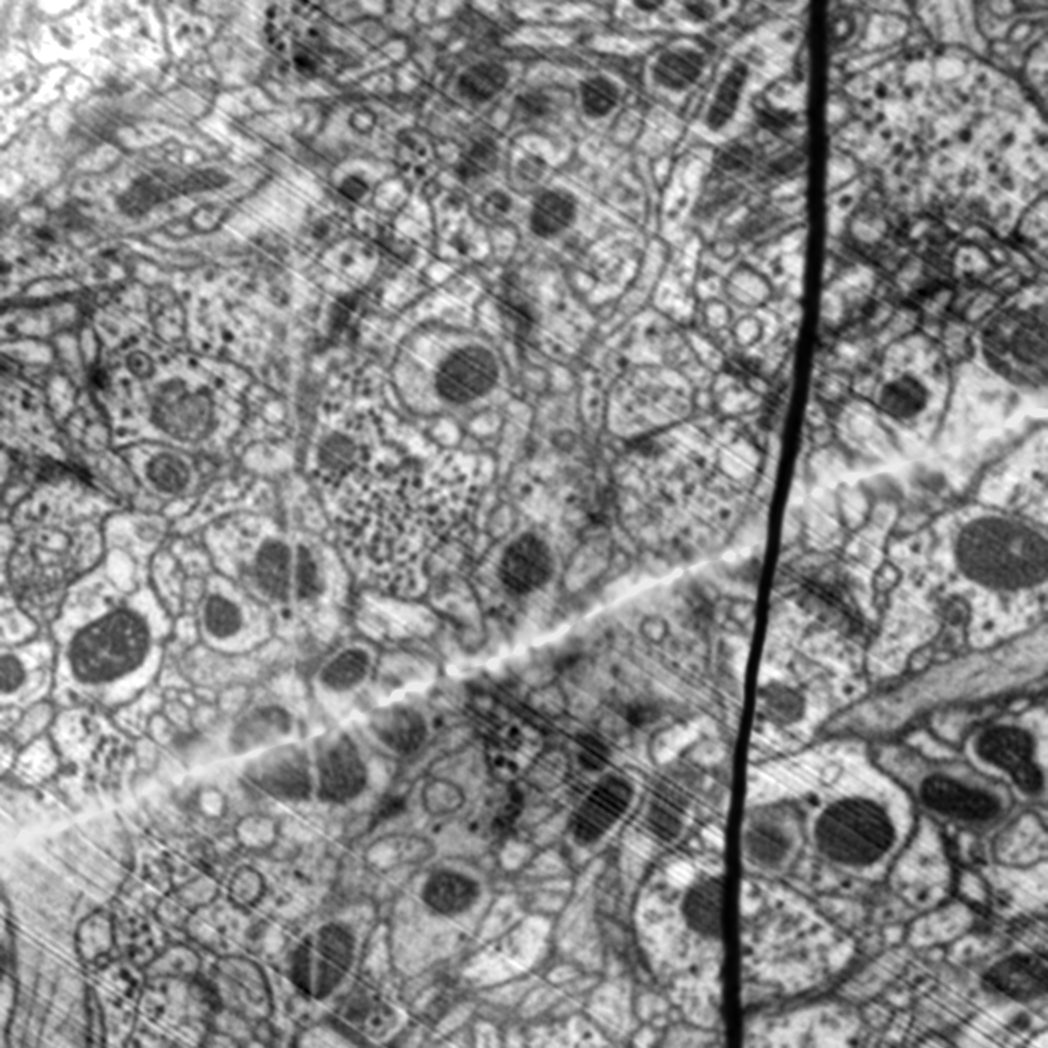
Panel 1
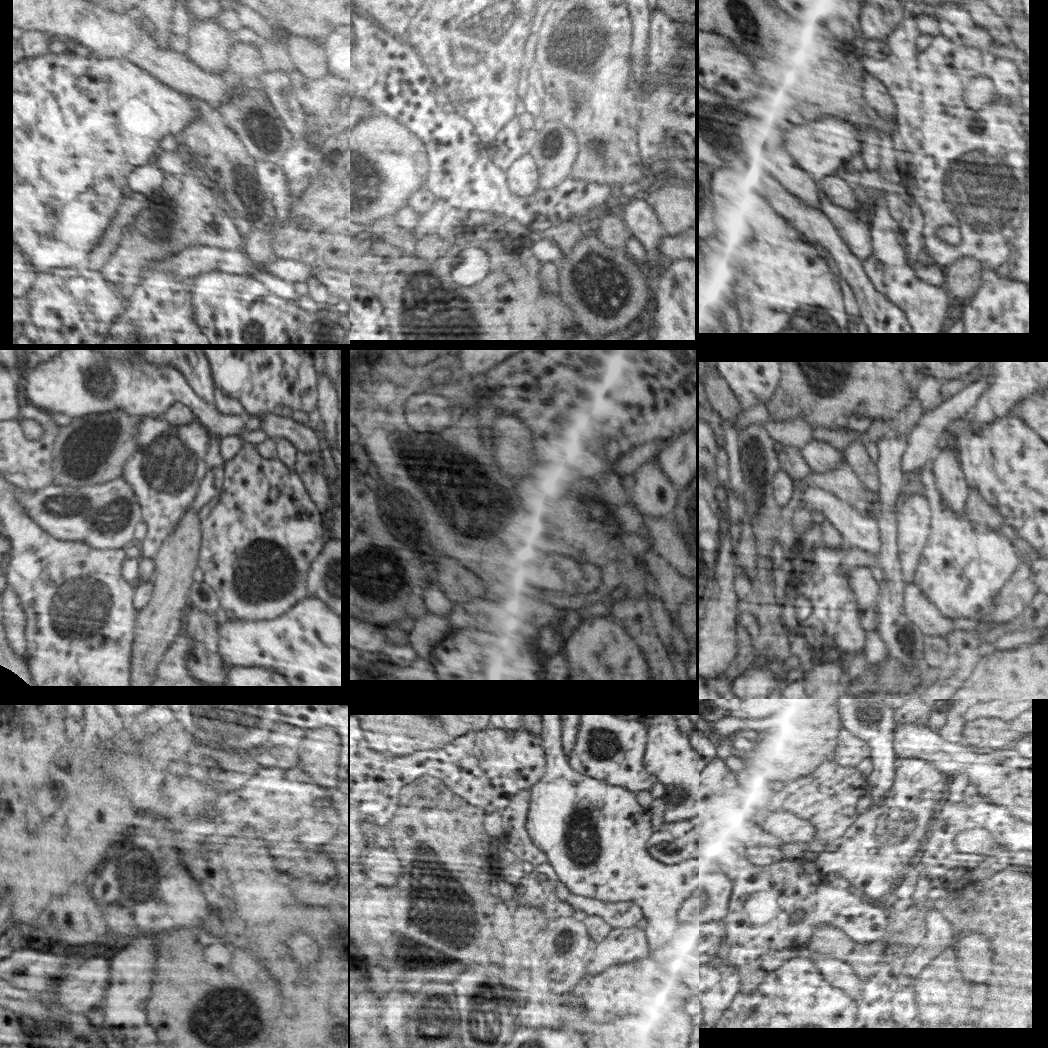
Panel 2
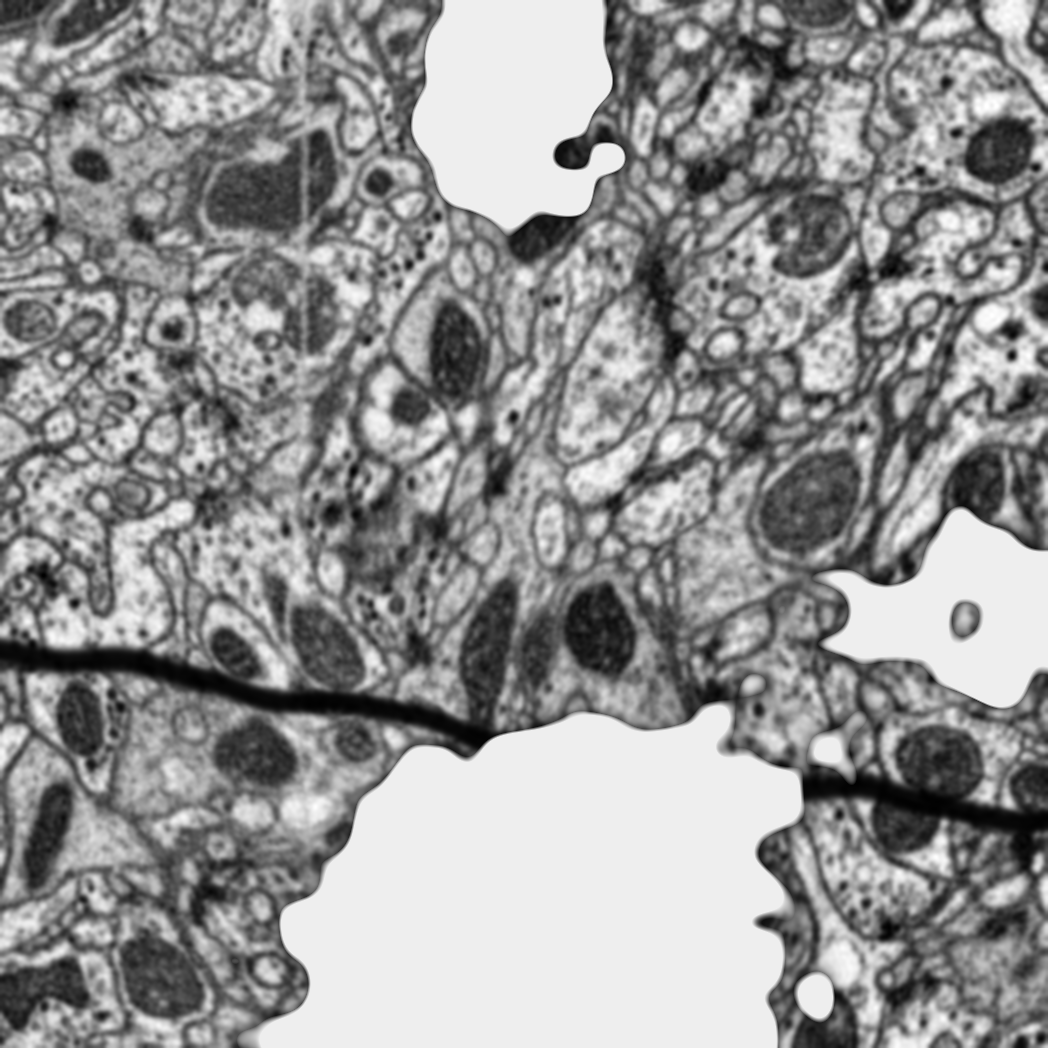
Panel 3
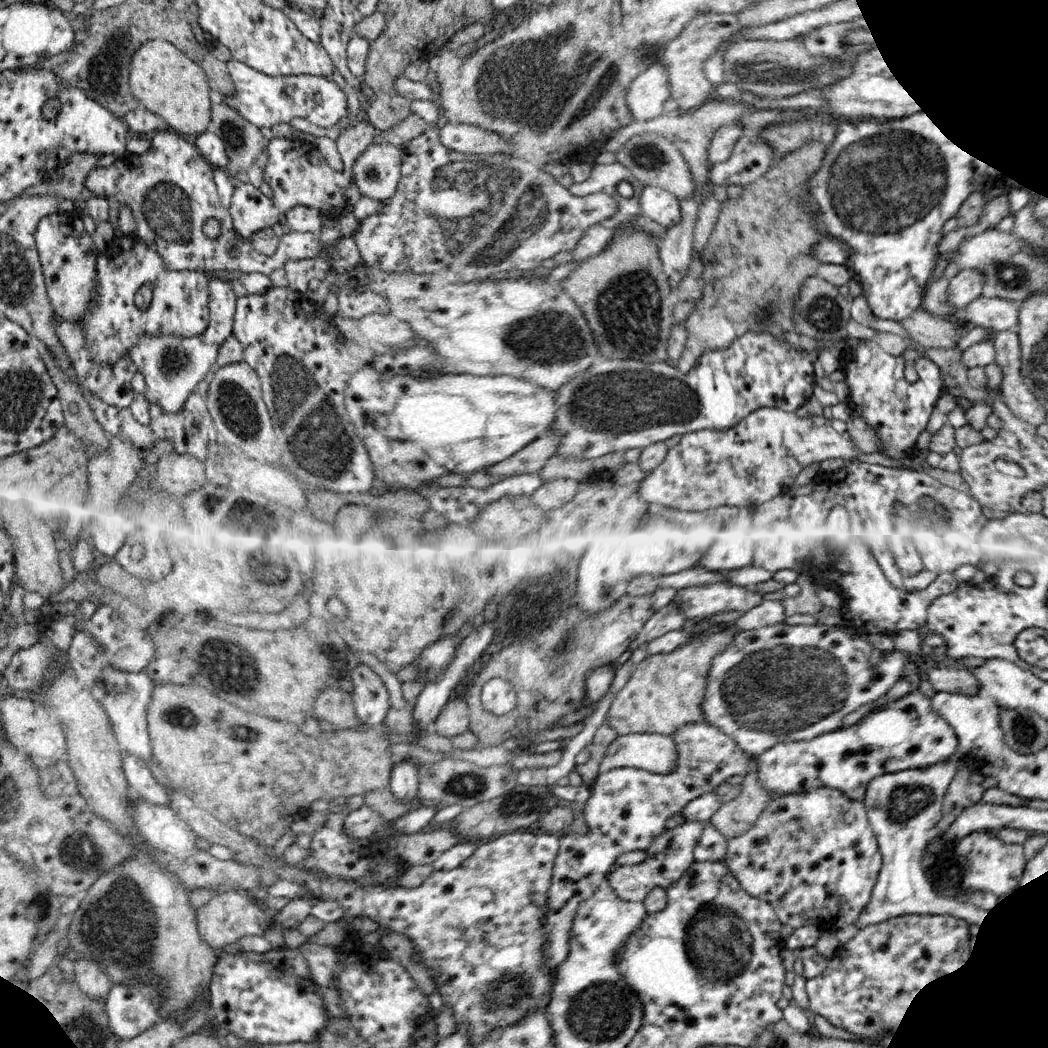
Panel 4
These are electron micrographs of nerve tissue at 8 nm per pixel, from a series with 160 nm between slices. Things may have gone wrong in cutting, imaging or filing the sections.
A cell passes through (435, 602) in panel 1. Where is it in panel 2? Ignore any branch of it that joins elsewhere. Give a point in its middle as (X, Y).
(423, 413)

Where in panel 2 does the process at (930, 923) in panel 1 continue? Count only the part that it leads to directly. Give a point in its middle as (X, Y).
(0, 397)

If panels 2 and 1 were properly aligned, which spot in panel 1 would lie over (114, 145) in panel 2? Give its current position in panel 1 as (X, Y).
(712, 888)

